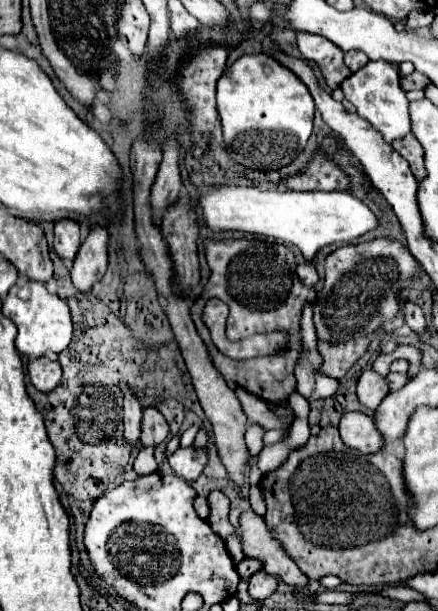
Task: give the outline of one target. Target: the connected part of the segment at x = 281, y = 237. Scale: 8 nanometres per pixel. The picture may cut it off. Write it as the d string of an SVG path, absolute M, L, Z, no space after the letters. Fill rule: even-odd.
M219 187L213 193L207 193L201 197L199 207L197 207L199 217L205 217L205 223L213 231L243 231L243 233L257 233L265 235L271 241L277 239L281 243L291 243L297 245L303 253L303 257L309 261L315 257L317 251L321 251L327 245L345 245L367 231L377 229L379 217L355 195L347 191L311 191L311 193L301 193L301 191L277 191L277 189L257 189L257 187Z

